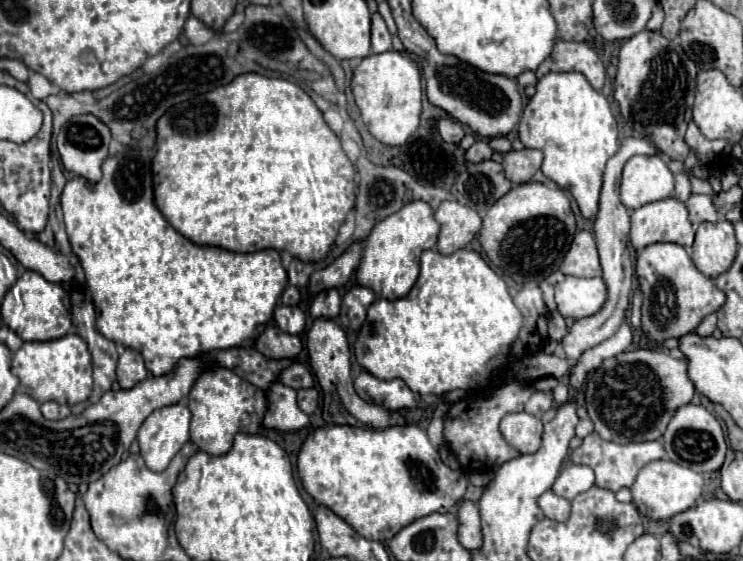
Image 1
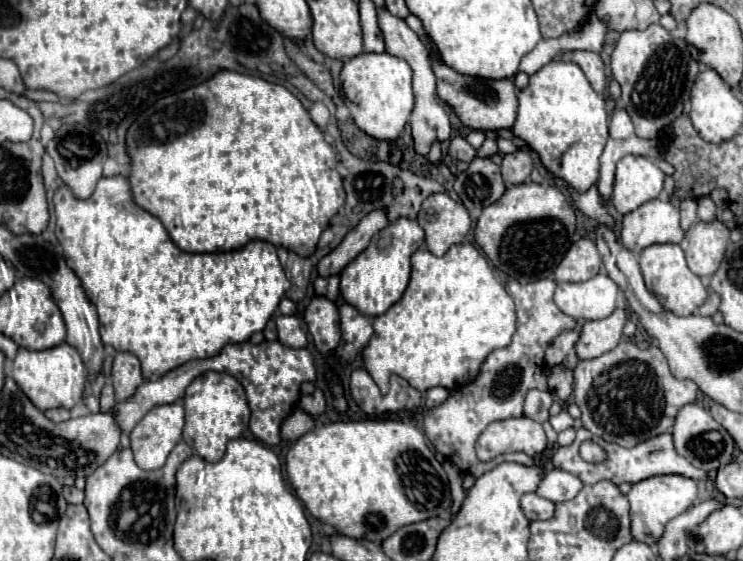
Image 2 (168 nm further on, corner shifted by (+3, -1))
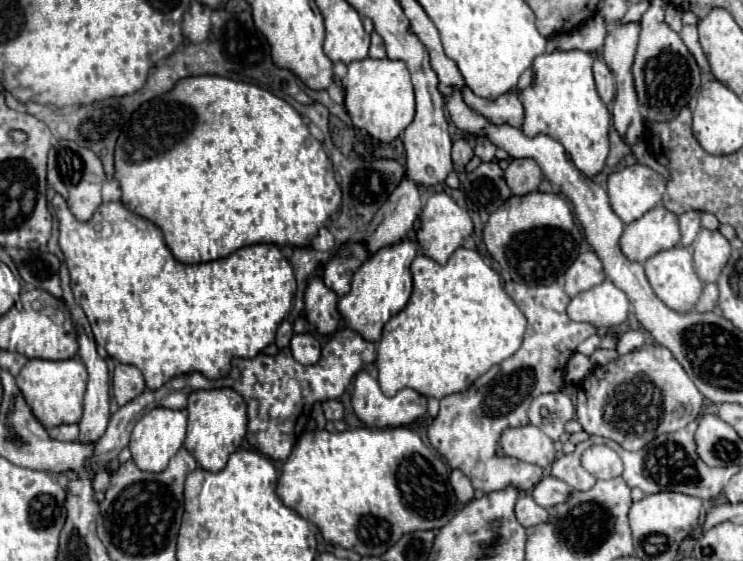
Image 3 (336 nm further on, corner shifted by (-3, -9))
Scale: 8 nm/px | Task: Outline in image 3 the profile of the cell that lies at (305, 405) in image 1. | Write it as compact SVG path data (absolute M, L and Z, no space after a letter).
M325 401L323 403L323 413L329 421L335 421L335 419L341 419L343 417L343 405L339 401Z

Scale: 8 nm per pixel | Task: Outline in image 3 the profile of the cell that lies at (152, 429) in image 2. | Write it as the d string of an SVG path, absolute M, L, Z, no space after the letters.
M155 407L149 413L145 413L137 421L137 425L131 433L131 443L129 443L135 465L143 471L153 471L153 473L163 471L167 467L169 459L183 447L185 431L187 431L187 415L183 411Z

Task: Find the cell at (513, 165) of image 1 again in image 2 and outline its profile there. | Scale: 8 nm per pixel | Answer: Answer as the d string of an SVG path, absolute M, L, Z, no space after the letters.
M515 151L511 155L503 155L503 163L501 163L501 175L505 179L505 183L517 185L529 179L531 171L535 167L535 157L529 151Z

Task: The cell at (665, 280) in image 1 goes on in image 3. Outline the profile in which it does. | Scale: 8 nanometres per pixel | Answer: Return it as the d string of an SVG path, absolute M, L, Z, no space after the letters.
M675 245L667 251L659 251L657 255L653 255L651 259L645 261L645 275L655 291L655 295L671 309L687 313L695 307L695 303L701 297L703 291L703 283L699 281L695 269L693 269L693 259L691 259L691 251L687 247Z

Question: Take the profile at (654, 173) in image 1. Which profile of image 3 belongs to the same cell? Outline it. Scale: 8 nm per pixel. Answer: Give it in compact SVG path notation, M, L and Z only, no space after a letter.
M635 163L607 177L607 193L611 209L627 225L661 203L665 179L647 165Z

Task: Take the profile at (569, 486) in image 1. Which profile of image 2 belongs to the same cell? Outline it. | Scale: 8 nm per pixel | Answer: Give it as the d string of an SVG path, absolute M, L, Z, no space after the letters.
M553 469L539 483L537 495L545 497L553 503L563 503L563 501L573 499L581 491L581 487L583 487L583 483L581 483L581 479L577 479L577 475L569 475L567 471Z

